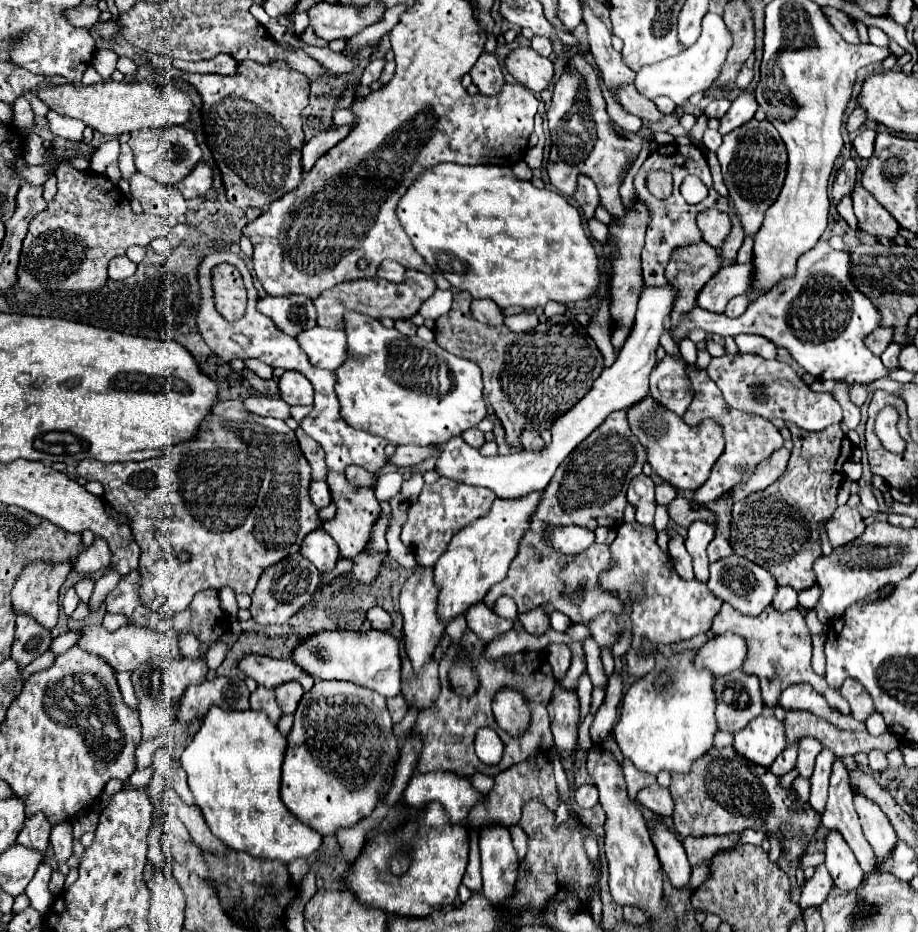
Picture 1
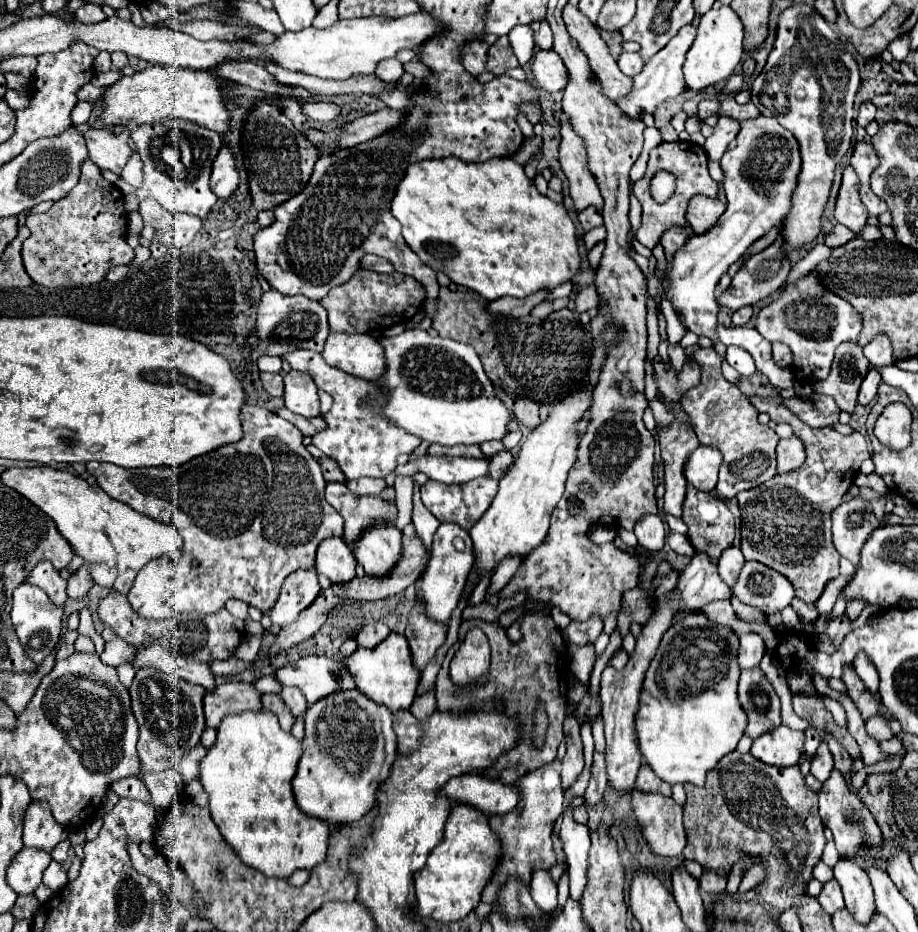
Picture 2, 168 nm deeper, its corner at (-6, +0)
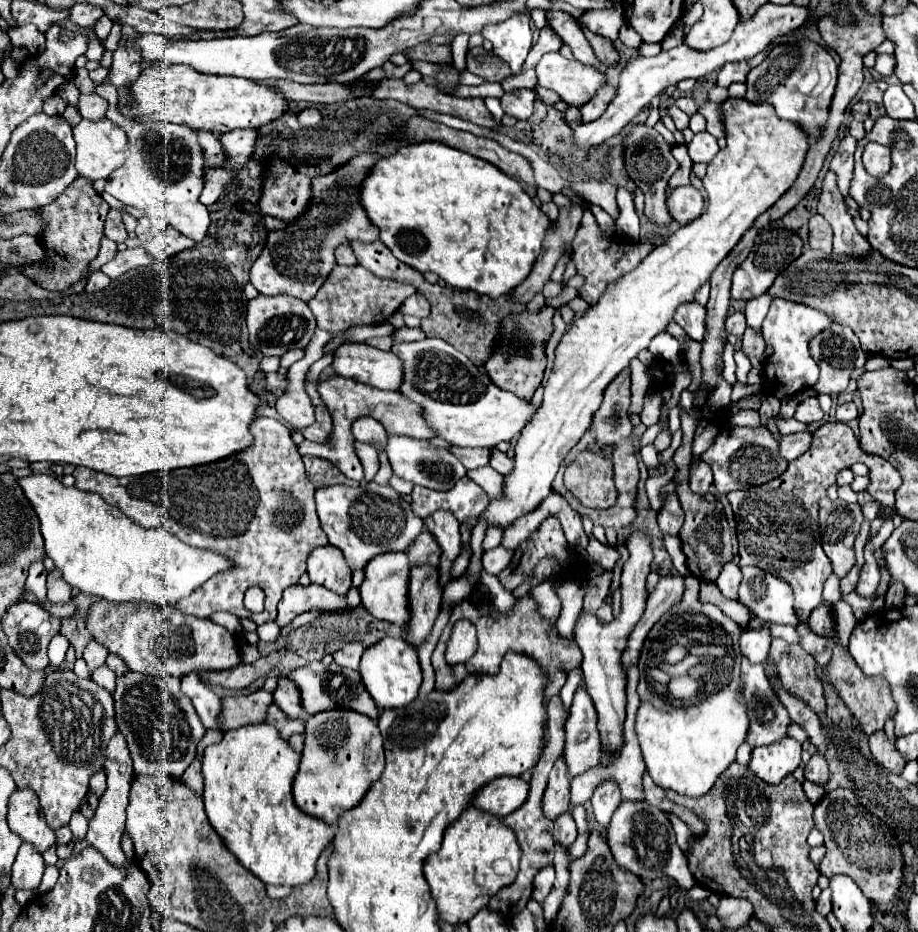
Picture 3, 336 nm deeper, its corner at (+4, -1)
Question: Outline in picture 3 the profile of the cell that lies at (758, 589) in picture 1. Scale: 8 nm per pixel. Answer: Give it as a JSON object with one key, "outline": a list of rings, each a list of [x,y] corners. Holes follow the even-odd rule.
{"outline":[[[743,567],[741,571],[743,571],[743,581],[739,587],[741,603],[747,605],[749,611],[761,621],[795,627],[799,619],[793,611],[793,591],[789,583],[755,567]]]}

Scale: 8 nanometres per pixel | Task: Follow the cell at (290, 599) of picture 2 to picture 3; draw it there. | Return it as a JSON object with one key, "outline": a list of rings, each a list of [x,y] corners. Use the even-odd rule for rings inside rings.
{"outline":[[[293,585],[285,589],[281,601],[279,601],[279,615],[277,625],[285,627],[289,625],[297,615],[319,609],[319,611],[349,611],[345,597],[331,593],[329,589],[321,585]]]}

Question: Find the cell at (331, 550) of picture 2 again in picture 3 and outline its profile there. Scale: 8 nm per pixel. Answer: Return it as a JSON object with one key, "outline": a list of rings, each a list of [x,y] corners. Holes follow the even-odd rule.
{"outline":[[[317,547],[307,559],[307,573],[311,583],[327,587],[337,595],[345,595],[351,589],[351,569],[337,547]]]}

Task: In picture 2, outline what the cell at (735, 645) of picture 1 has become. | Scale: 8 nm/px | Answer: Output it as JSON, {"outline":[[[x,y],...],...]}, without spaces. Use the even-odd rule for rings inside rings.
{"outline":[[[745,634],[739,638],[739,652],[737,662],[741,668],[755,668],[759,666],[765,654],[765,644],[759,634]]]}

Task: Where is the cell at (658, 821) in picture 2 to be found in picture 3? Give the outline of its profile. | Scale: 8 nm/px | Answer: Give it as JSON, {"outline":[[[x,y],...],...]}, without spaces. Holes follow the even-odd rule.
{"outline":[[[623,801],[615,811],[611,825],[607,829],[607,845],[613,853],[613,859],[621,869],[627,873],[637,875],[639,879],[657,879],[657,877],[671,877],[677,885],[689,891],[695,881],[685,865],[685,855],[681,853],[679,845],[675,843],[675,831],[665,817],[665,813],[645,801]]]}

